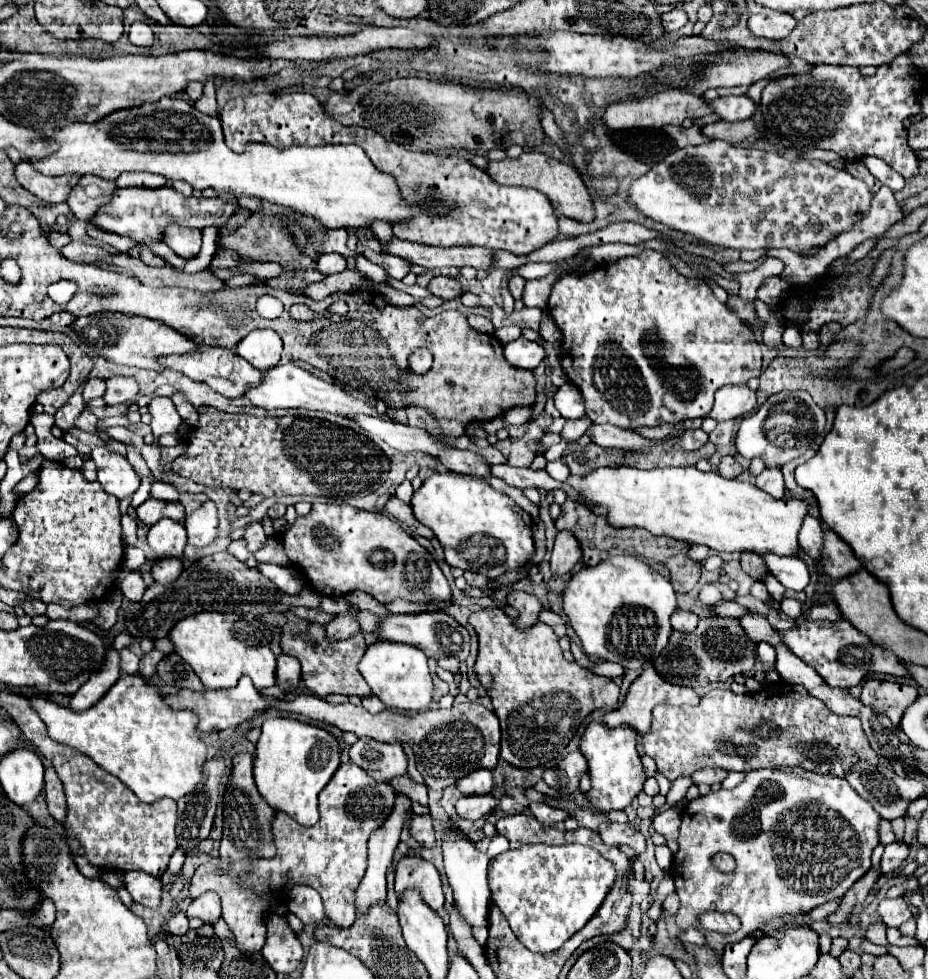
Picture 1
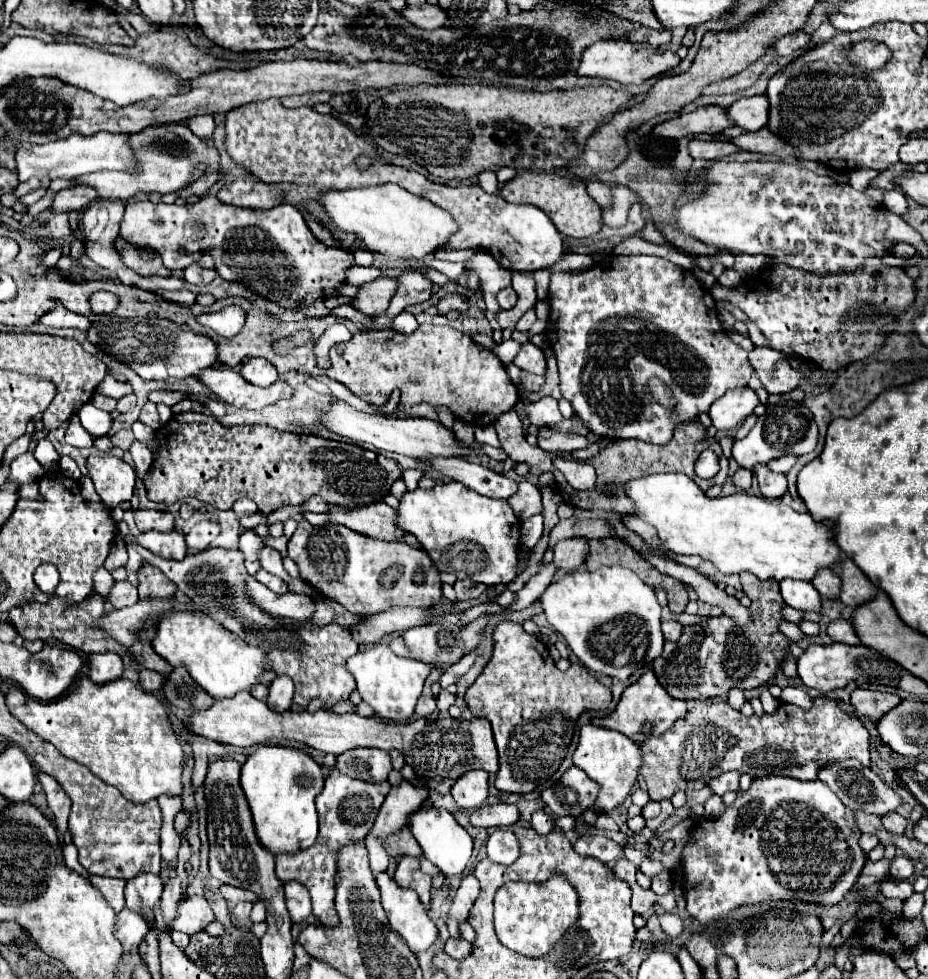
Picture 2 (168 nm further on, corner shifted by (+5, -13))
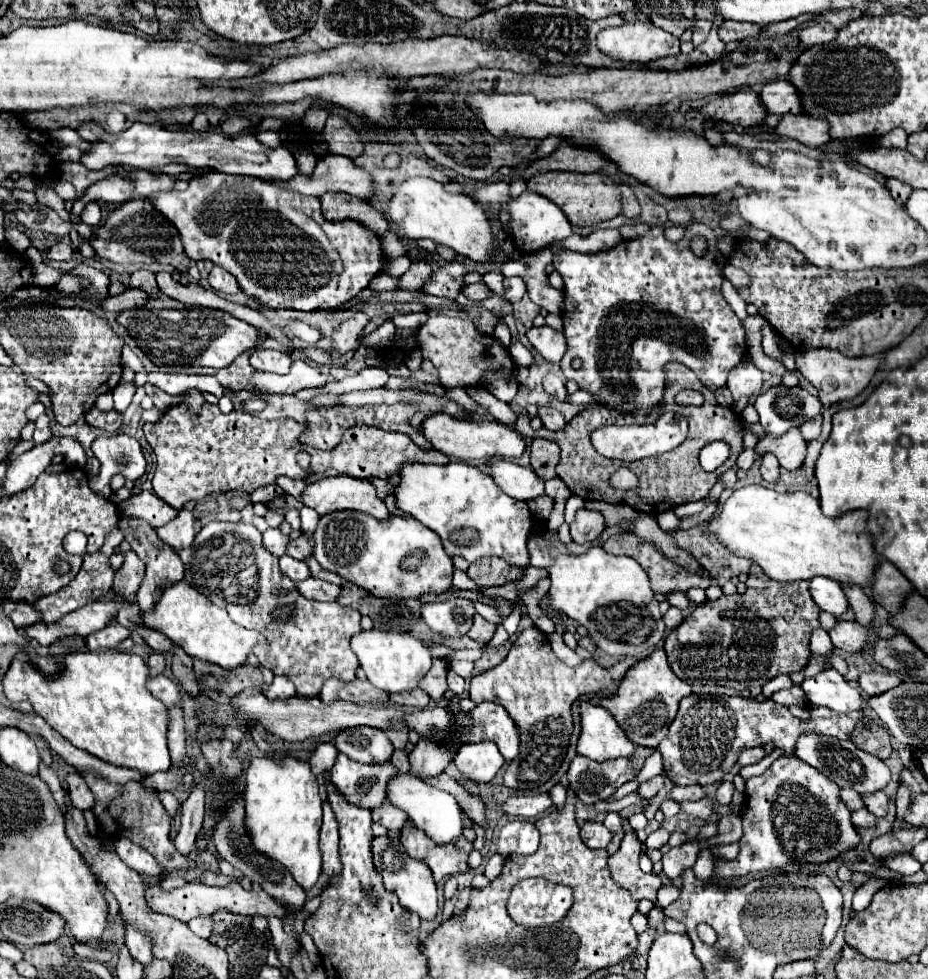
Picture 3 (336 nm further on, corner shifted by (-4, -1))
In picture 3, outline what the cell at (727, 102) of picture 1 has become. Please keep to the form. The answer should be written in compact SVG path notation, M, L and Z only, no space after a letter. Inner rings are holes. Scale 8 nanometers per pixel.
M777 79L763 85L759 95L769 113L801 113L801 99L797 99L797 89L789 85L787 79Z

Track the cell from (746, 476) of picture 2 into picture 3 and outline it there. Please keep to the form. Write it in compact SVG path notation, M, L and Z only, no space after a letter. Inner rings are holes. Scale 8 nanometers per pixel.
M765 455L761 459L761 475L769 483L777 483L779 481L779 463L777 463L777 459L773 455Z

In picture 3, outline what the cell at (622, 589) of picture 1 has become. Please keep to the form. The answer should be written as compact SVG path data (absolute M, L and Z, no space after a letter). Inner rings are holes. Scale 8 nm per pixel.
M535 523L529 535L529 565L549 573L549 605L555 611L579 621L589 629L597 647L609 655L649 655L665 637L659 605L649 587L643 567L629 557L609 555L603 547L593 547L585 555L573 555L559 541L559 535L543 523Z

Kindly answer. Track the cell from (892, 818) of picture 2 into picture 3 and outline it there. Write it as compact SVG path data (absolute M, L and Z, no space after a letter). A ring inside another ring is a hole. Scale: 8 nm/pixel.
M875 791L871 795L861 795L863 797L863 803L867 807L869 813L873 813L875 817L885 817L887 815L887 809L889 809L889 799L883 791Z

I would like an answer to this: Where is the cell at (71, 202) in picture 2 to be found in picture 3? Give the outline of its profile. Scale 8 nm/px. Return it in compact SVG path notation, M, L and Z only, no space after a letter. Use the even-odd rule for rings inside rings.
M113 175L113 177L107 177L103 181L97 181L93 183L91 187L87 187L85 195L73 204L71 209L72 213L80 216L85 207L85 203L89 201L105 201L105 203L125 203L133 197L133 181L131 179L125 179L125 177L119 177L119 175Z

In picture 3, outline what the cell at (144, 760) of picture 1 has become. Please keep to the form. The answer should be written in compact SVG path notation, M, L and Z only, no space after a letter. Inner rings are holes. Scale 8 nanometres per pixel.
M73 651L63 659L59 675L47 677L35 665L13 659L3 687L9 701L29 701L55 731L107 763L131 767L143 775L167 771L167 707L155 699L145 683L149 669L131 651Z

